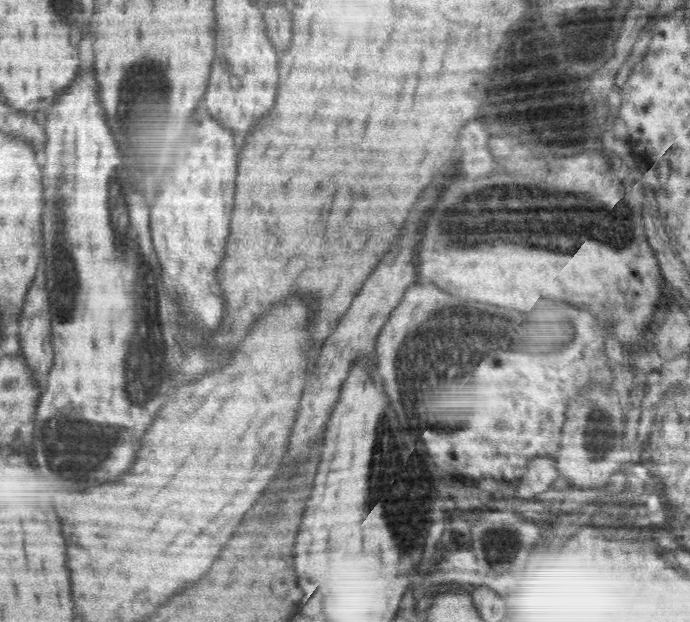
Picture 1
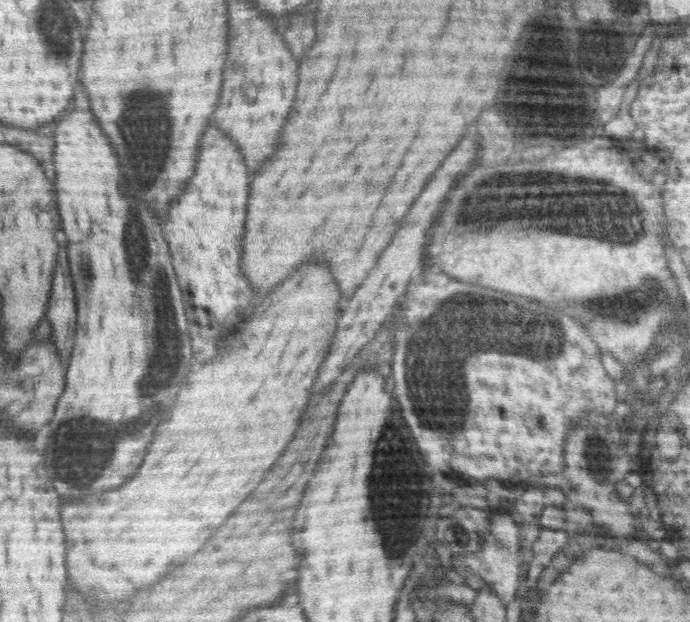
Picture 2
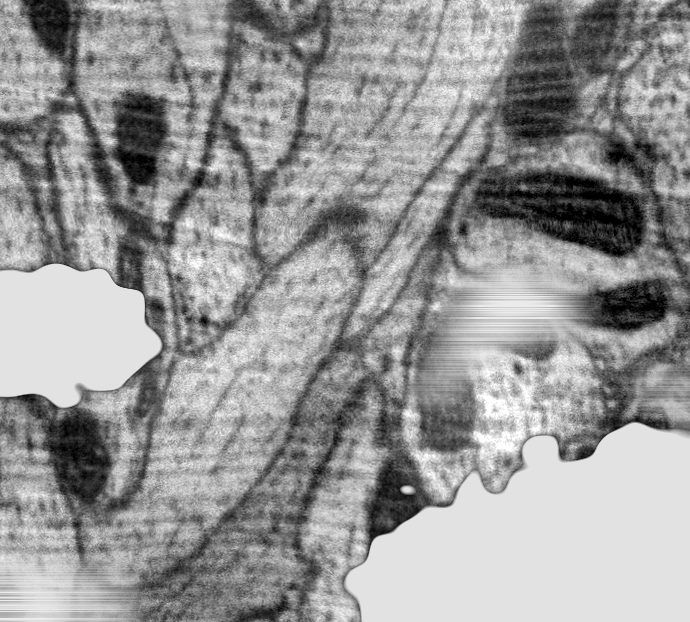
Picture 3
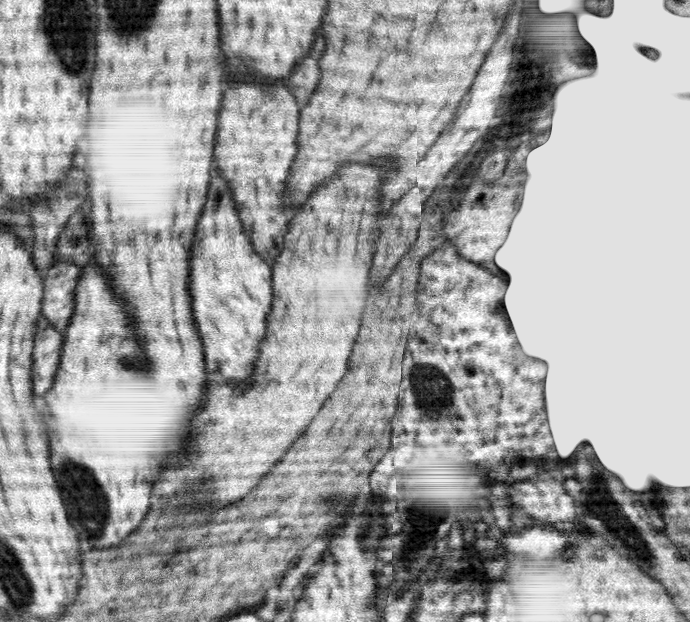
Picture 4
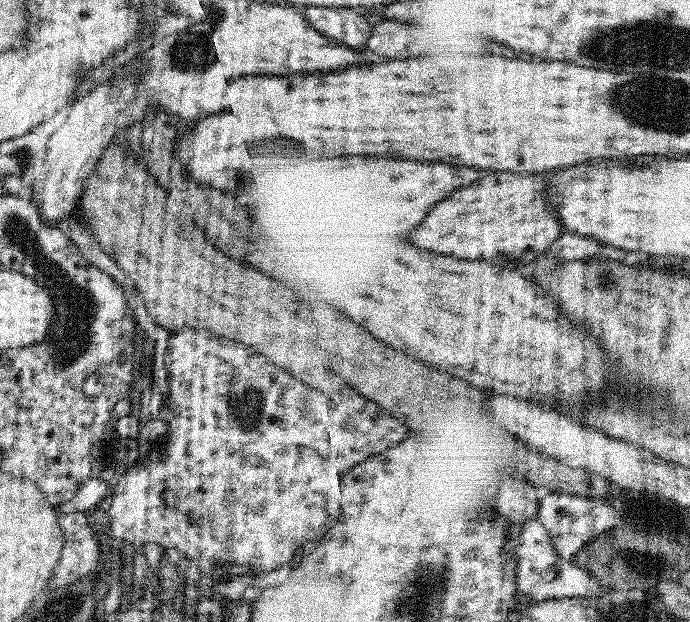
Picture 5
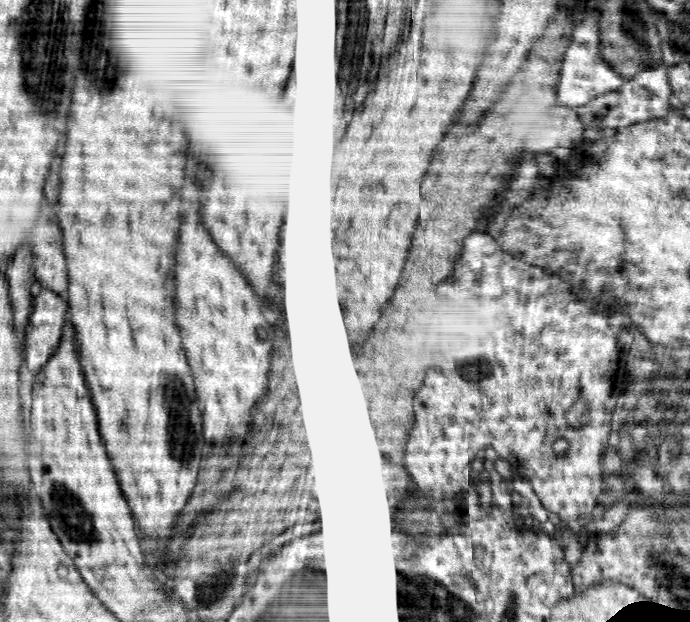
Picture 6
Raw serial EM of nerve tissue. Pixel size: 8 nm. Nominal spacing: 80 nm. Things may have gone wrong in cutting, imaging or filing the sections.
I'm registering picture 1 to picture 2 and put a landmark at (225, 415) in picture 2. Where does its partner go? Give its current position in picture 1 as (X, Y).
(214, 432)

